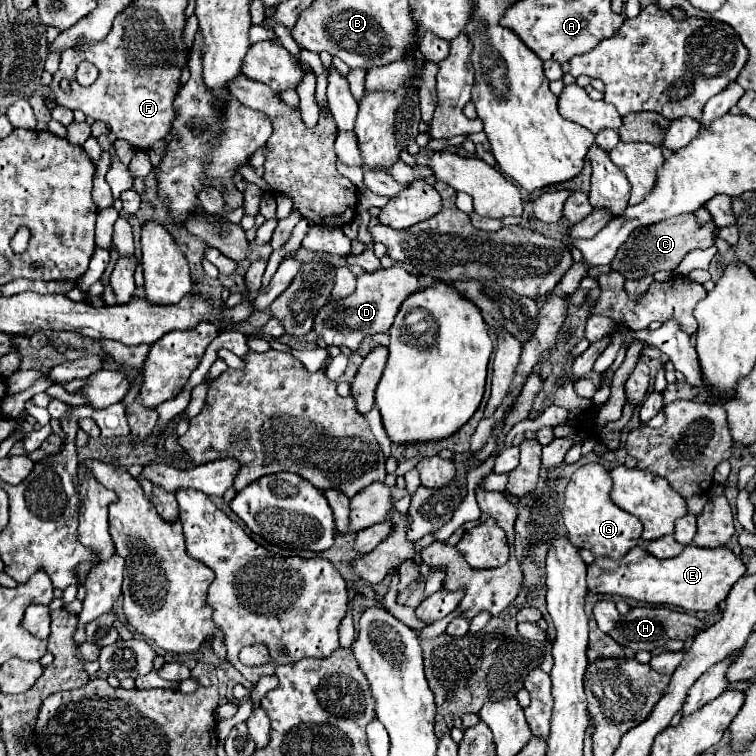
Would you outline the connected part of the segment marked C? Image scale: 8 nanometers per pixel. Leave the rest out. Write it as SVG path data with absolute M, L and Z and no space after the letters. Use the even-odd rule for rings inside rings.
M695 213L679 215L675 219L667 219L651 227L641 227L639 231L633 231L629 239L619 247L615 259L611 261L611 269L621 273L625 279L639 279L643 275L653 275L655 271L673 271L689 251L711 247L715 243L713 231L715 223L711 221L699 227Z

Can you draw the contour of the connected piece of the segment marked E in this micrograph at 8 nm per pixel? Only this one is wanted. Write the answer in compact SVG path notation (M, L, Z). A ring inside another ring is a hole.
M689 545L673 559L657 559L641 547L631 549L623 559L595 559L587 567L587 587L597 595L619 595L655 605L675 605L695 613L715 611L727 599L735 581L747 571L741 559L727 547L695 547Z

